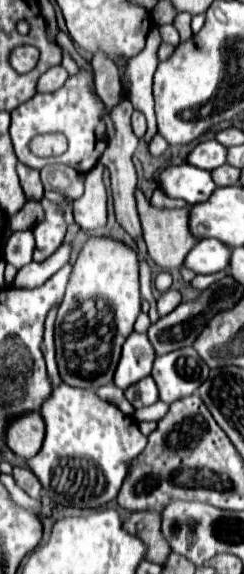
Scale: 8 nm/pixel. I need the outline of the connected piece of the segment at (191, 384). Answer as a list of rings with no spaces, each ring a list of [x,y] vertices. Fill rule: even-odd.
[[[180,348],[158,356],[150,376],[160,390],[160,400],[172,404],[174,400],[190,396],[200,388],[208,376],[208,366],[194,348]]]

